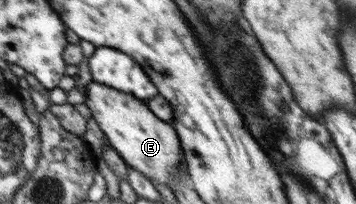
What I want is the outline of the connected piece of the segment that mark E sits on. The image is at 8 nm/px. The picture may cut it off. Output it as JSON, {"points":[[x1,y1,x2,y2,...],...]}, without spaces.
{"points":[[91,81,87,85,85,104,105,137,122,159,144,174,150,181,170,186,180,171,184,152,176,130,168,122,157,118,143,100,132,94,115,90,110,86]]}

